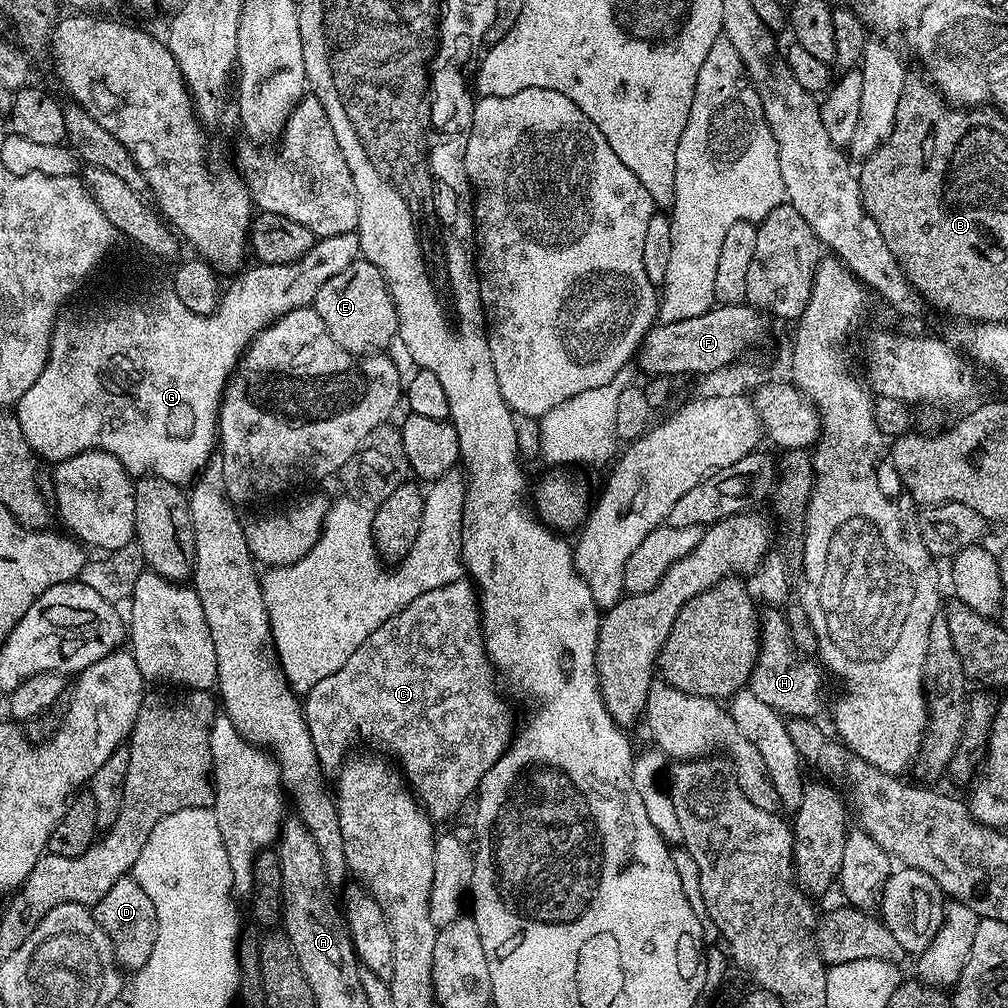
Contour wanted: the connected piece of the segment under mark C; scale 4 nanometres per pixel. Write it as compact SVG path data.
M467 579L414 598L410 606L378 626L337 672L322 678L303 697L306 726L314 738L321 769L339 769L359 736L380 736L385 750L400 756L399 767L408 787L433 821L450 819L460 803L479 789L486 770L502 758L514 740L512 720L503 698L496 693L492 672L494 665L484 648L478 593Z

